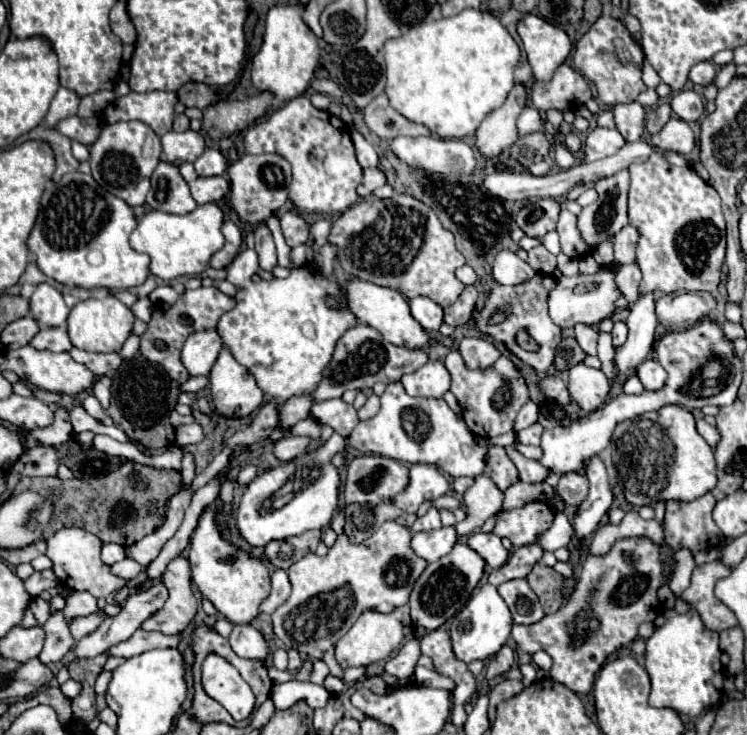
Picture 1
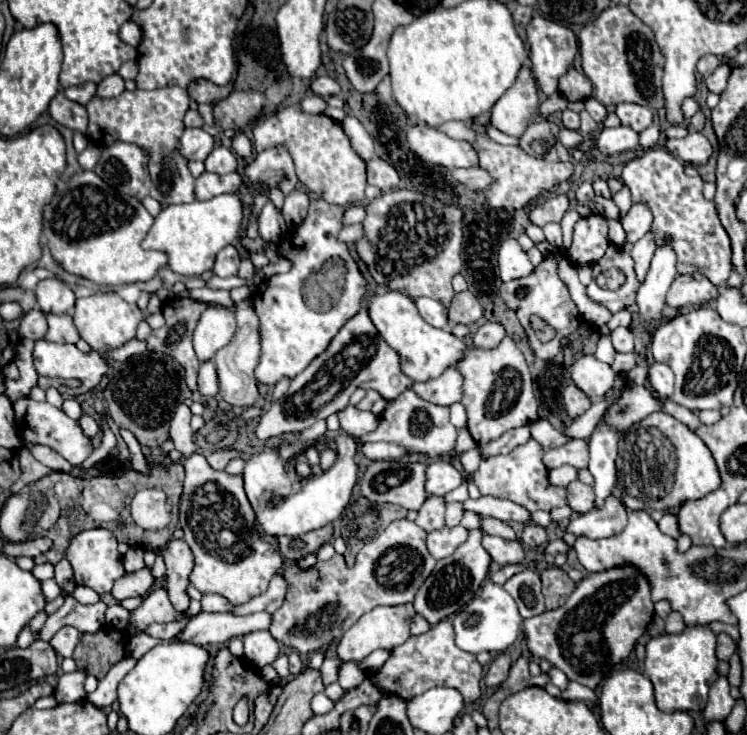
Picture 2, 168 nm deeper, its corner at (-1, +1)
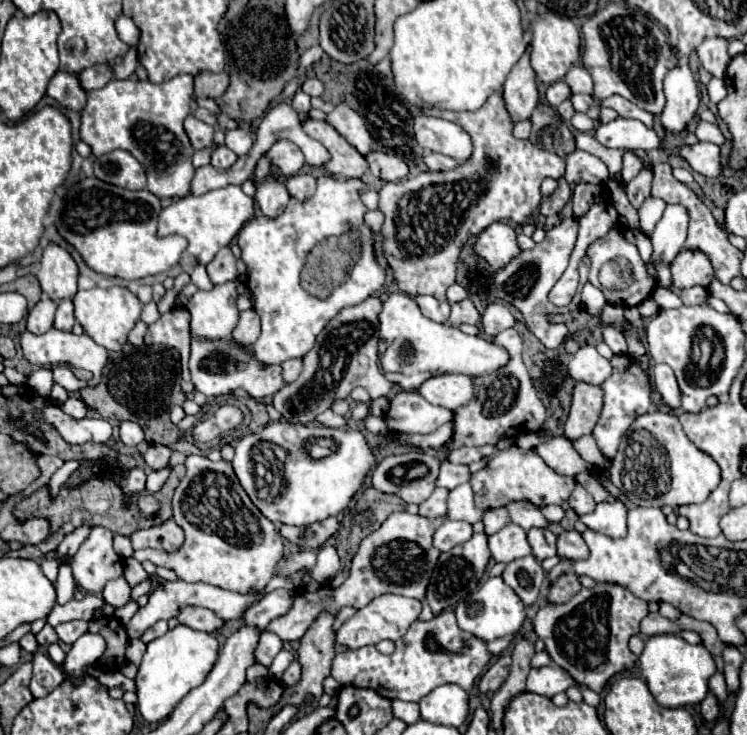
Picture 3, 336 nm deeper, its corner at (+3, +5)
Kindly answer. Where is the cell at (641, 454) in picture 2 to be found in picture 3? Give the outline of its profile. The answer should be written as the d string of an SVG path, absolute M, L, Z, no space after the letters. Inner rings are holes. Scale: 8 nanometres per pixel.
M646 412L634 420L628 428L626 436L620 442L618 454L614 464L620 464L622 470L622 484L626 496L634 504L640 506L684 506L684 504L700 504L704 502L720 482L720 468L718 464L698 452L694 444L690 444L688 436L684 434L678 418L674 414L664 412ZM664 468L668 468L668 482L664 484Z

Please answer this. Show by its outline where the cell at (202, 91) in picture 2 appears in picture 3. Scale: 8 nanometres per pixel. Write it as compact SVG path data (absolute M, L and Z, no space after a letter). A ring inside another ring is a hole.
M200 72L196 74L194 90L200 98L220 98L228 88L228 72L212 74L212 72Z

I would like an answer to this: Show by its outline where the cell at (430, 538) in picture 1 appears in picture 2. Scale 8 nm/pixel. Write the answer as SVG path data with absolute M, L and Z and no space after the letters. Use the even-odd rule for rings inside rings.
M454 526L454 528L440 528L440 530L434 530L428 534L426 538L426 546L432 554L432 558L436 560L442 560L446 556L450 556L458 544L462 544L468 536L468 530L462 528L462 526Z

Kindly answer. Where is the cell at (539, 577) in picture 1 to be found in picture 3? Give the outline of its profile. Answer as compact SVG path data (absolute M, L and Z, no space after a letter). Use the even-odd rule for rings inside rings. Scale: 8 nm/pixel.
M570 570L566 576L560 576L560 578L550 586L548 602L552 602L552 604L566 604L580 588L582 588L582 586L580 586L578 576L574 574L574 570Z

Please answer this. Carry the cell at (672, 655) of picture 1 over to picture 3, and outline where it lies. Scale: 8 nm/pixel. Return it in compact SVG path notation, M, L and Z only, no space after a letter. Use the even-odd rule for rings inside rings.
M658 634L646 642L644 652L640 654L640 672L660 706L680 708L704 700L708 692L708 680L716 672L716 664L702 644L692 646L678 634Z

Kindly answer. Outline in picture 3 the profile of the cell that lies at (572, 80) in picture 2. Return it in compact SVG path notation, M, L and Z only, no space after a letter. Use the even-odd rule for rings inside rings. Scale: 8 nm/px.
M584 66L570 68L570 72L566 74L564 80L570 84L574 94L576 92L578 94L592 94L592 76L590 76L590 72Z

